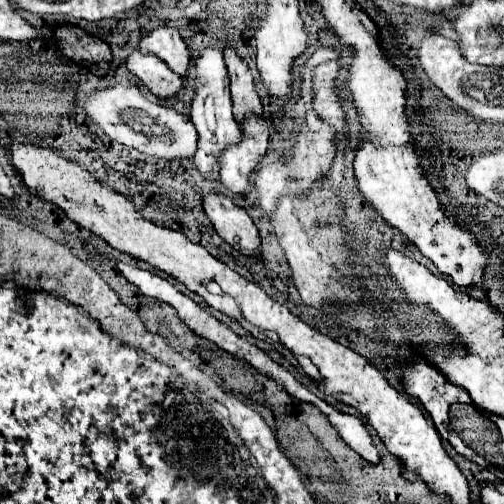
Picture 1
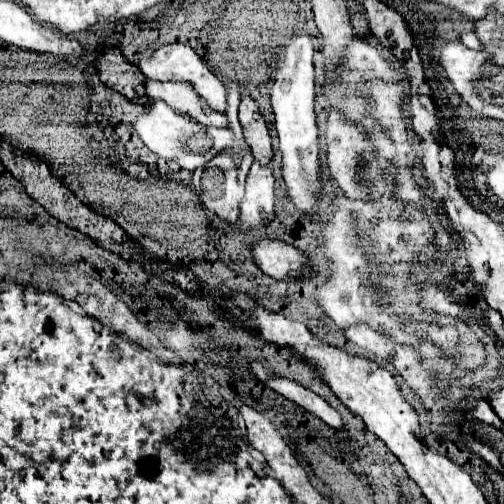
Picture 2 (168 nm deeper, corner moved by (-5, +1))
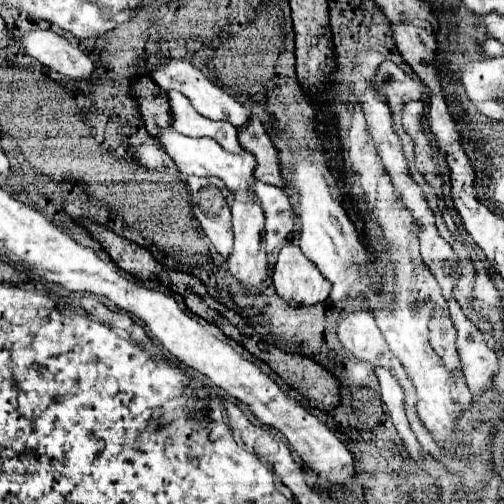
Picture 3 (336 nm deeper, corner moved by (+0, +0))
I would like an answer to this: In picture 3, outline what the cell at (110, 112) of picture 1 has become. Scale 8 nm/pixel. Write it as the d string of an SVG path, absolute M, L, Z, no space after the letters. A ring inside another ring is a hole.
M163 133L157 137L157 145L169 153L169 157L177 163L177 169L183 175L197 175L197 177L219 177L225 187L233 193L233 197L237 197L237 201L245 201L245 203L259 203L257 195L249 193L249 187L255 185L255 157L251 153L243 153L243 155L231 155L227 151L223 151L223 147L219 147L219 143L215 143L213 139L207 137L199 137L199 139L191 139L179 133Z

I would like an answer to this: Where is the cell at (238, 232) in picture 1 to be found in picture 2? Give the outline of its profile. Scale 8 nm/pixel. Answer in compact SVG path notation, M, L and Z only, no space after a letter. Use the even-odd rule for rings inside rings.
M262 238L252 244L252 258L264 274L276 280L292 280L300 278L300 274L306 276L308 260L286 242Z

